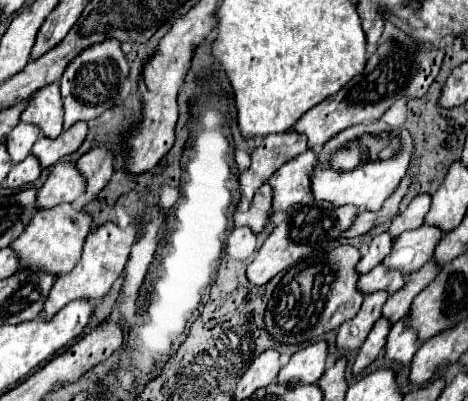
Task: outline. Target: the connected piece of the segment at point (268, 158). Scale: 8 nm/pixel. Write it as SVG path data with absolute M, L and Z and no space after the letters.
M294 129L286 131L284 135L264 137L264 141L252 153L250 169L238 177L242 197L246 201L252 201L256 189L262 187L278 167L282 167L288 159L300 155L302 151L308 151L306 135L296 133Z

